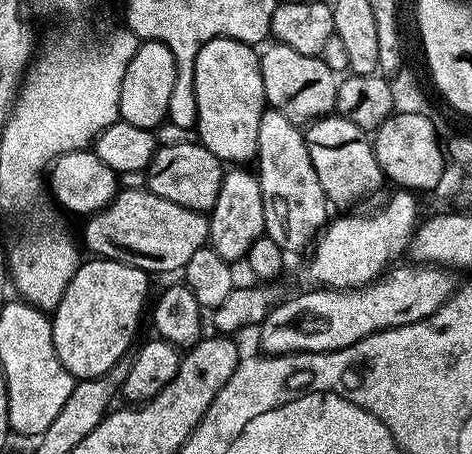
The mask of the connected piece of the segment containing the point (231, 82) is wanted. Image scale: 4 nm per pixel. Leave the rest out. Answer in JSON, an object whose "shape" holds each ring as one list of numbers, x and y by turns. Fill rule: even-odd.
{"shape":[[217,37,204,43,194,60,194,98,198,108,197,140,223,163,253,162,258,152,260,119,267,108,259,50,231,37]]}

